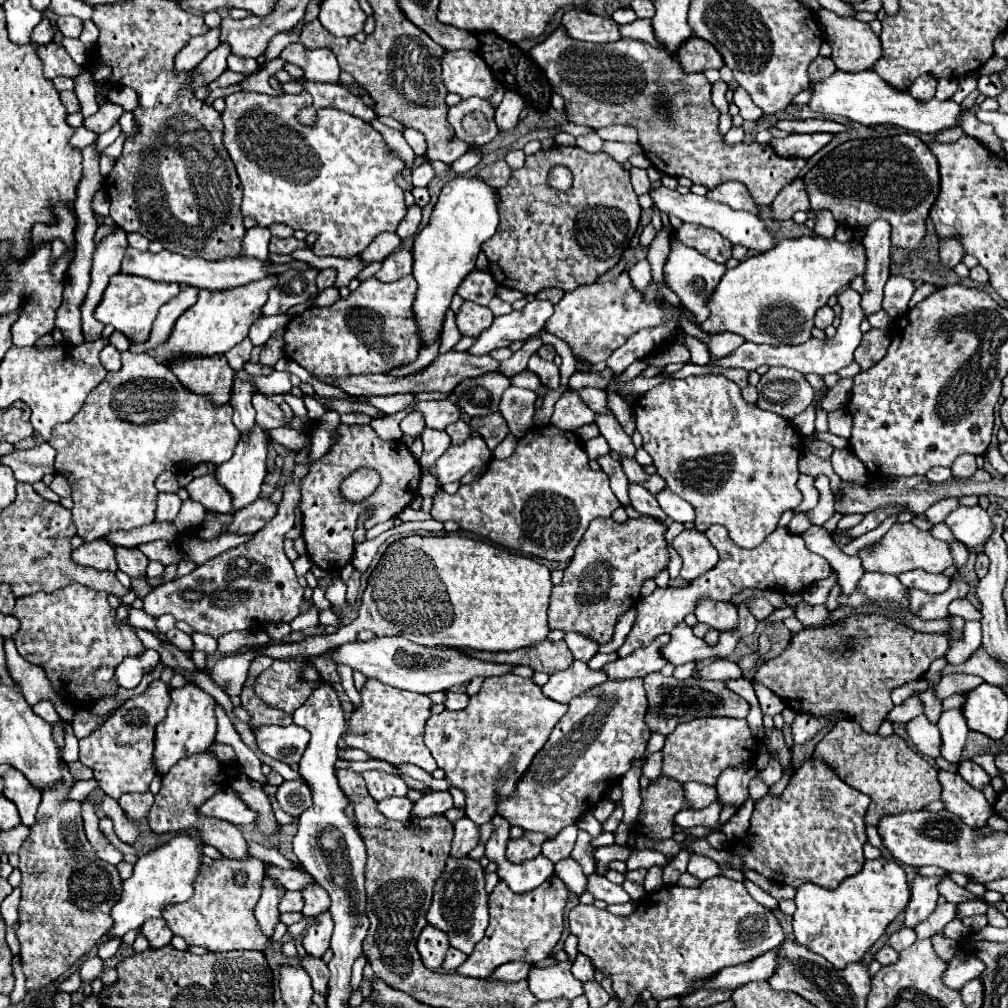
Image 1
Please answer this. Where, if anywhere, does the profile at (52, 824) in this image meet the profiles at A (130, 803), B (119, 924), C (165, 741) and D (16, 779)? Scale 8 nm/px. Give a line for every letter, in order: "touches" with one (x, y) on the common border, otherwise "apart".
A: apart
B: touches (113, 906)
C: apart
D: touches (37, 809)

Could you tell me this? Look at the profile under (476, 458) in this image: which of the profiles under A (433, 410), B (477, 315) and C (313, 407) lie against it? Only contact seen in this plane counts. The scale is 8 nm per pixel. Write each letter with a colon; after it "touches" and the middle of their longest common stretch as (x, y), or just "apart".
A: apart
B: apart
C: apart

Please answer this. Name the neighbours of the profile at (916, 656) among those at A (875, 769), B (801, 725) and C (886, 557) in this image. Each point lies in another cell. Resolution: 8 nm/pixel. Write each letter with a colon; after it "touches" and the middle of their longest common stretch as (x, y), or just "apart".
A: touches (859, 724)
B: touches (814, 715)
C: apart

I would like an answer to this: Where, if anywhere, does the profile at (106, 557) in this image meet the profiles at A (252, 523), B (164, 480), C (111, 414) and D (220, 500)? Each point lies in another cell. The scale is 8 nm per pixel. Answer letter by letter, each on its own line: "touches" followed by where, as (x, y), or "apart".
A: apart
B: apart
C: touches (93, 540)
D: apart

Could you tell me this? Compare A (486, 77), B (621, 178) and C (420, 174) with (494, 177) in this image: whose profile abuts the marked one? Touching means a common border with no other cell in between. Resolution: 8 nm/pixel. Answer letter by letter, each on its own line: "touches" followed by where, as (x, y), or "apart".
A: apart
B: touches (507, 180)
C: apart

